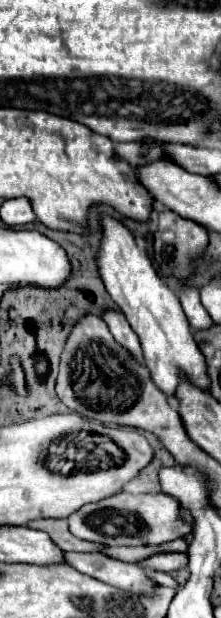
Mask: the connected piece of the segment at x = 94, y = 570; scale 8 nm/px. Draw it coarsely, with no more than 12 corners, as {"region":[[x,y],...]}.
{"region":[[65,552],[65,564],[109,586],[145,592],[155,586],[139,564],[101,552]]}

